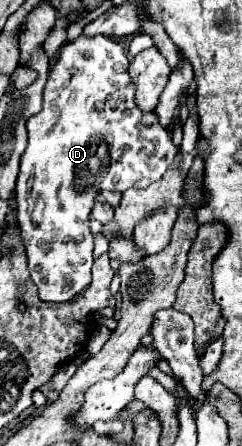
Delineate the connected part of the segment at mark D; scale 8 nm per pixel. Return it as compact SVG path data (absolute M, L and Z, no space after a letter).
M80 34L60 48L48 72L42 110L26 122L28 146L20 160L16 218L26 246L30 278L44 302L72 300L92 280L94 240L90 234L90 210L96 194L100 190L124 192L128 188L146 188L154 180L160 180L178 154L178 146L174 146L170 132L158 124L158 116L154 112L142 112L136 106L136 86L128 76L128 64L128 56L118 42L106 36Z

